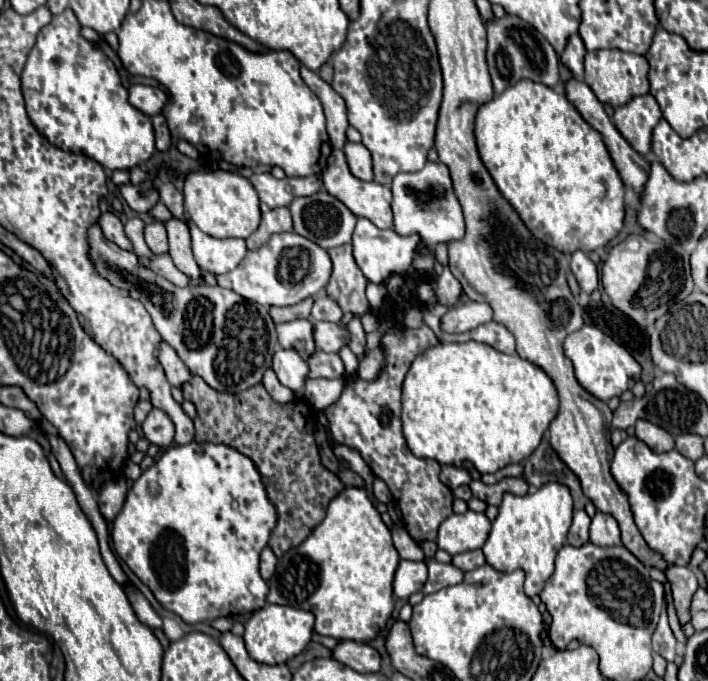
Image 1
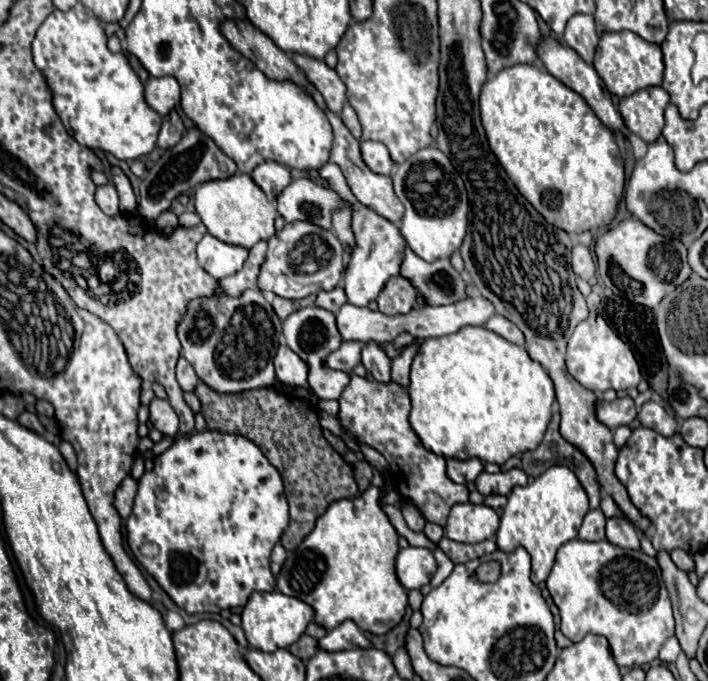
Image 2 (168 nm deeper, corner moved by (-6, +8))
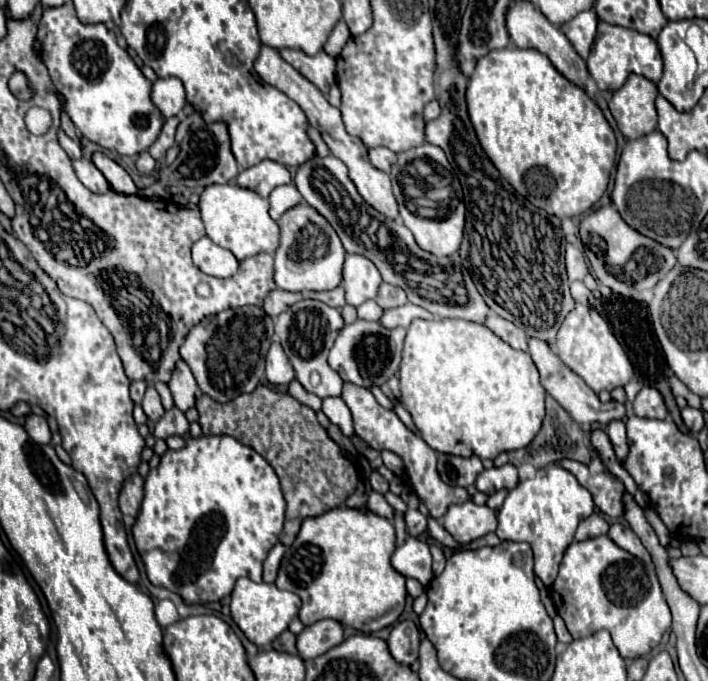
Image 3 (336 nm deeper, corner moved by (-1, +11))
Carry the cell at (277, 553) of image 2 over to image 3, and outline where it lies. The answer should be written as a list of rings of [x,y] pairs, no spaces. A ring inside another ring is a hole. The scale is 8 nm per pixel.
[[[276,543],[274,549],[268,553],[268,557],[264,561],[264,583],[274,583],[276,581],[282,555],[284,555],[284,545]]]

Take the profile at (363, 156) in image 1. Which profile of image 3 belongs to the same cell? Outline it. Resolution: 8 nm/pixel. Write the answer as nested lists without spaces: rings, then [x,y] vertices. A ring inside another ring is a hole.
[[[386,147],[370,149],[368,155],[370,155],[370,163],[372,163],[376,169],[384,171],[384,173],[390,173],[390,167],[396,163],[396,155],[394,155],[390,149],[386,149]]]

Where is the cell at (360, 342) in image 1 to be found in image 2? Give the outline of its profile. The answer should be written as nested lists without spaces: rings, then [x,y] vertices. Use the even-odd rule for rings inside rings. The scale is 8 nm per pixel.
[[[369,340],[363,346],[363,366],[373,374],[375,380],[379,382],[391,380],[391,360],[387,352],[381,348],[381,344],[375,340]]]

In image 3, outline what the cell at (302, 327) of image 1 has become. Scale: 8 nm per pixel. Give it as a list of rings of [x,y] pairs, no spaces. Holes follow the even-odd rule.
[[[302,299],[302,301],[290,305],[276,319],[276,335],[282,343],[284,353],[288,355],[290,363],[294,365],[296,379],[302,383],[302,387],[308,393],[312,393],[320,399],[342,395],[344,381],[338,377],[338,373],[334,373],[334,369],[330,369],[330,365],[326,361],[328,351],[332,349],[334,339],[336,339],[338,331],[342,329],[342,325],[344,325],[344,319],[338,309],[334,309],[322,301],[312,301],[312,299]]]

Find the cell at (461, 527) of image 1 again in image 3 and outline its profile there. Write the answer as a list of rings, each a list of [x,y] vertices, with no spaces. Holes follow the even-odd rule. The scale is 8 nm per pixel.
[[[466,501],[462,505],[452,505],[446,515],[442,517],[444,529],[460,543],[466,545],[470,541],[476,541],[484,537],[486,533],[496,531],[496,515],[486,505],[476,505],[472,501]]]

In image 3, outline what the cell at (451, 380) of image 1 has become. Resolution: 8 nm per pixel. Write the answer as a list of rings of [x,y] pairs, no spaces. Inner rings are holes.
[[[418,319],[408,327],[408,335],[404,339],[404,351],[402,351],[402,363],[400,363],[400,389],[402,389],[402,405],[404,409],[412,415],[412,421],[416,423],[418,431],[422,433],[420,437],[438,453],[448,453],[448,455],[458,455],[458,457],[480,457],[480,459],[494,459],[498,457],[502,451],[510,453],[514,449],[522,449],[526,447],[534,435],[540,431],[542,427],[542,419],[544,419],[544,397],[546,391],[540,385],[540,375],[538,369],[532,361],[532,357],[526,351],[516,351],[512,349],[506,341],[502,341],[498,335],[494,335],[486,325],[478,325],[472,321],[464,321],[464,319],[432,319],[432,321],[424,321]]]

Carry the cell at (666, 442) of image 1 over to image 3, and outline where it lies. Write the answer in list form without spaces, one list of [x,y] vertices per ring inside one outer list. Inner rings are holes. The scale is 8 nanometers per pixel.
[[[642,387],[640,393],[634,399],[634,413],[638,417],[648,417],[648,419],[666,419],[668,409],[662,401],[662,395],[654,387]]]

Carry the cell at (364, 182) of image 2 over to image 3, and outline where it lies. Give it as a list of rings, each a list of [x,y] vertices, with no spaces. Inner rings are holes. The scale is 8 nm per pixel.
[[[264,45],[260,49],[260,55],[258,59],[254,61],[254,69],[256,73],[270,85],[274,85],[276,89],[280,89],[282,93],[286,93],[292,101],[296,101],[302,111],[306,113],[308,121],[312,127],[316,127],[320,133],[322,133],[322,139],[326,141],[330,153],[334,157],[338,157],[346,167],[348,167],[348,173],[350,173],[350,179],[354,181],[358,193],[364,197],[364,201],[368,205],[372,205],[374,209],[378,209],[378,213],[382,213],[384,217],[388,219],[394,219],[398,217],[398,203],[394,199],[394,193],[392,193],[392,183],[390,183],[390,175],[388,173],[382,173],[380,169],[376,169],[370,161],[368,161],[368,147],[362,143],[362,139],[358,137],[352,137],[346,133],[344,129],[344,123],[342,123],[342,117],[340,117],[340,109],[332,107],[326,97],[314,89],[314,85],[310,85],[310,81],[306,81],[304,77],[298,77],[298,73],[294,73],[294,67],[292,65],[286,65],[286,61],[282,61],[282,57],[278,57],[278,49],[274,47],[268,47]]]

